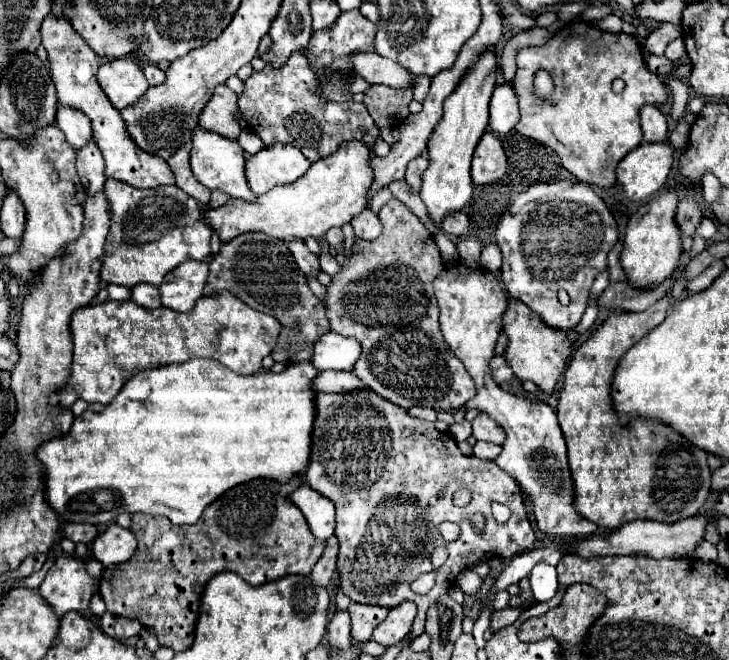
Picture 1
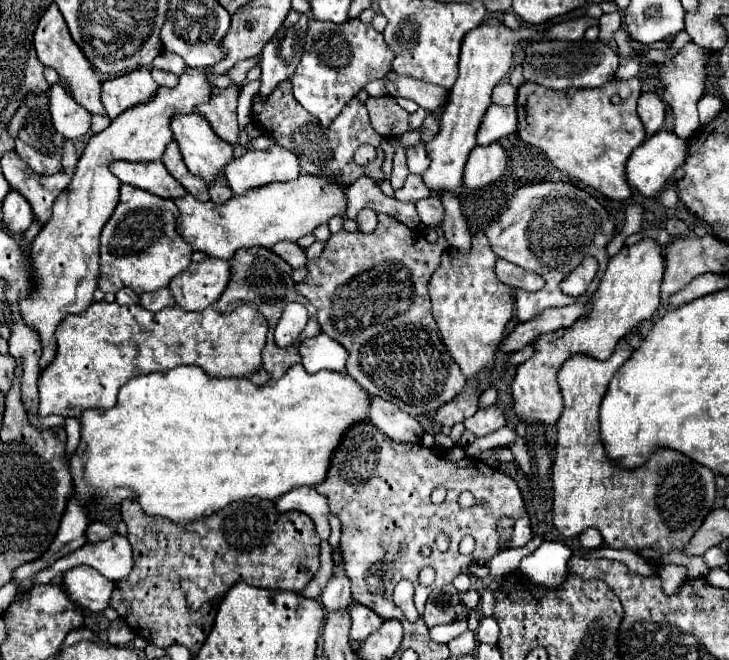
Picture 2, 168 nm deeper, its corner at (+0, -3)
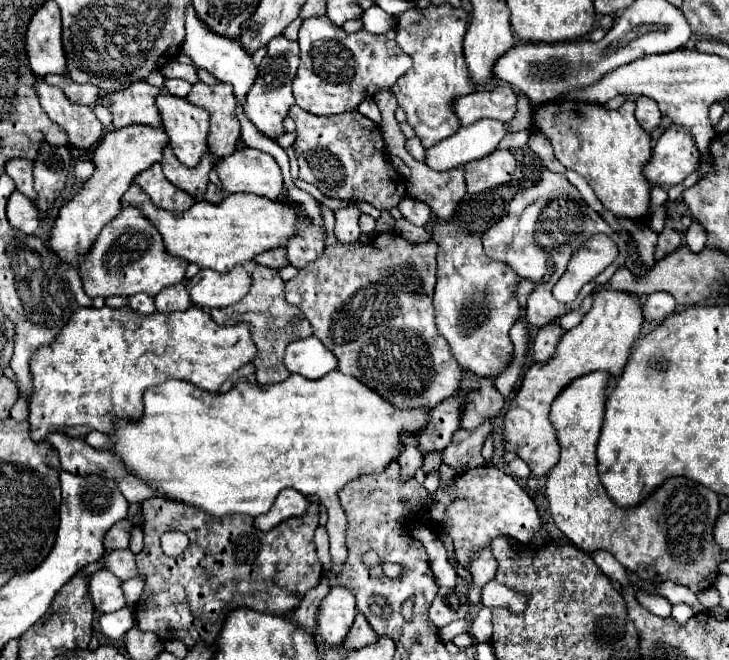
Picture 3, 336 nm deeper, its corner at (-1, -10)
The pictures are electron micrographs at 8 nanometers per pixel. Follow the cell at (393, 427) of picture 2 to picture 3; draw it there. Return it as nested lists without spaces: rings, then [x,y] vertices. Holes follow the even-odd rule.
[[[404,434],[402,436],[402,448],[400,448],[398,462],[404,470],[404,478],[410,478],[422,466],[424,460],[422,460],[422,452],[418,448],[418,436],[416,434]]]

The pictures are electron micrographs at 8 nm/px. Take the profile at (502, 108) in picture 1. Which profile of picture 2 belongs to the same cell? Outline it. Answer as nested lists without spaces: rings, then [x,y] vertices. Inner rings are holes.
[[[491,105],[483,117],[483,123],[479,125],[477,145],[491,145],[515,131],[517,131],[517,109],[513,105],[511,107]]]

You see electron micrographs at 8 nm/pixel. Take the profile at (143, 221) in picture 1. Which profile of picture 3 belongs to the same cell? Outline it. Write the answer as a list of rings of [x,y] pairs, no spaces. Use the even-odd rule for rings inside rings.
[[[126,206],[110,224],[98,234],[90,254],[80,264],[84,290],[90,298],[96,296],[132,296],[144,292],[156,296],[162,288],[180,284],[184,280],[188,262],[168,254],[156,226],[136,206]]]

